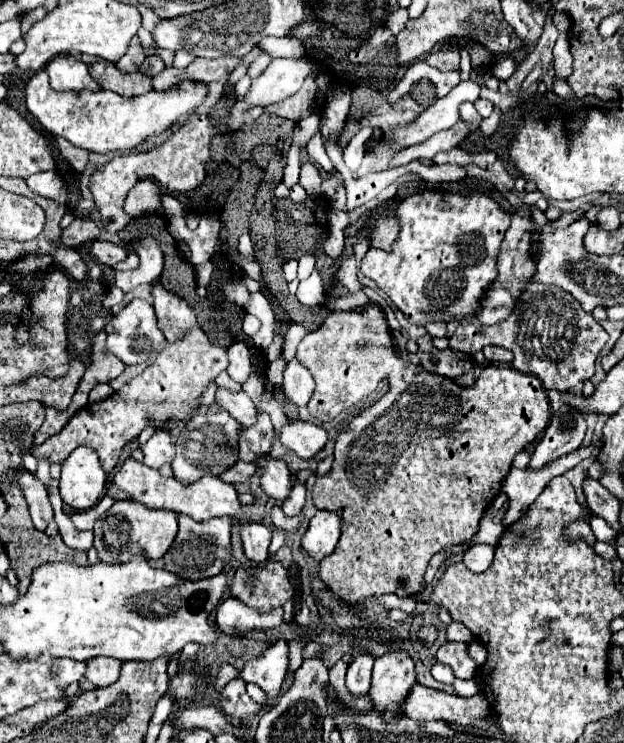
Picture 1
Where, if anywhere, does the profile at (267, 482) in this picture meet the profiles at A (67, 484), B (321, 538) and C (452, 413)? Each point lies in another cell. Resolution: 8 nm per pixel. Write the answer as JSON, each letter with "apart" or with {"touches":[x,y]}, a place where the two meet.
{"A":"apart","B":"apart","C":"apart"}

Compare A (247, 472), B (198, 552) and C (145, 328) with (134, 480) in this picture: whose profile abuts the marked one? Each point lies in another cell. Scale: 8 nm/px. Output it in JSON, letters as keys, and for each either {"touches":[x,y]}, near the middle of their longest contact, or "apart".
{"A":{"touches":[227,482]},"B":{"touches":[207,518]},"C":"apart"}

